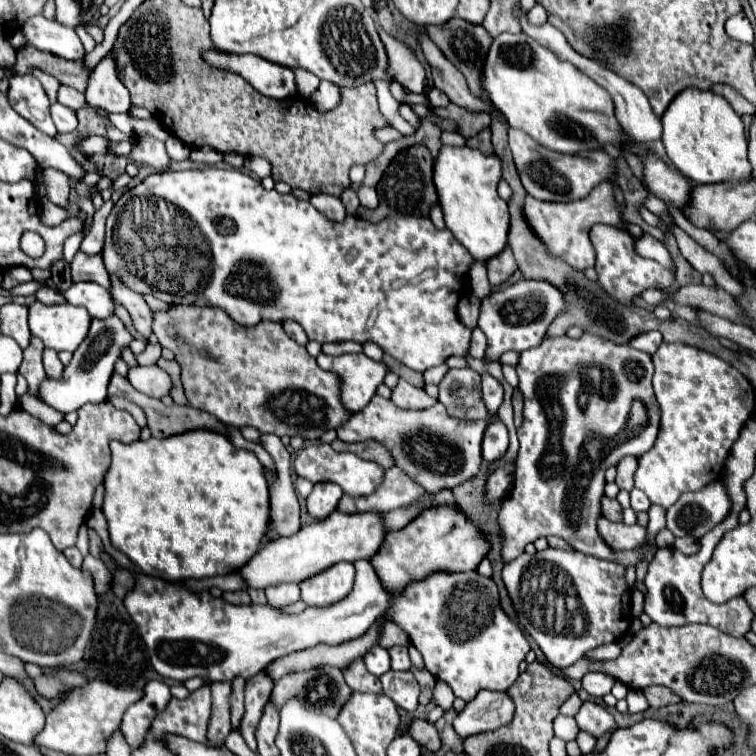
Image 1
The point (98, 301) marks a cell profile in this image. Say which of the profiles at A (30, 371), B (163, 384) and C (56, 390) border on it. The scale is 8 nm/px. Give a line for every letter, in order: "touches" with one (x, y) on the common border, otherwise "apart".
A: apart
B: apart
C: touches (102, 318)

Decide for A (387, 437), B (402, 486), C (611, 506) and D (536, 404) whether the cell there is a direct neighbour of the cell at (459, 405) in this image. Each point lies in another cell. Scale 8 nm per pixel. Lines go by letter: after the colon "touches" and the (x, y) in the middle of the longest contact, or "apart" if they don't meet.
A: touches (459, 419)
B: apart
C: apart
D: apart

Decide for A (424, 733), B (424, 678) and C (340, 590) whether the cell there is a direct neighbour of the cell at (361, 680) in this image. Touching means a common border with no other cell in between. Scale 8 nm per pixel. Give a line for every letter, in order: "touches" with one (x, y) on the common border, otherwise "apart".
A: apart
B: apart
C: apart

